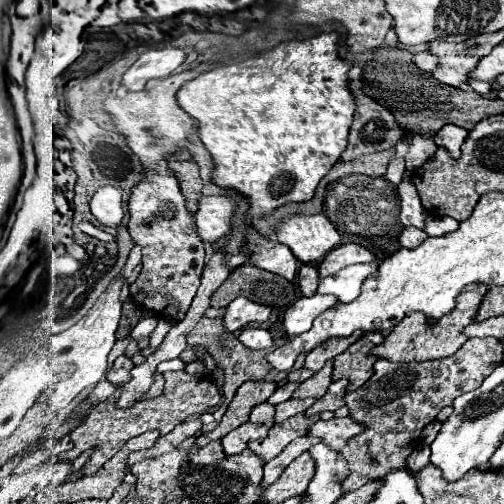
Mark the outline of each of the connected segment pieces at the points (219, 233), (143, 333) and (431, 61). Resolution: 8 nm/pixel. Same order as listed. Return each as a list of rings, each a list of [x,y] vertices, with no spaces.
[[[229,195],[201,197],[199,211],[195,213],[197,233],[203,243],[215,243],[231,229],[231,219],[235,215],[237,201]]]
[[[147,317],[141,319],[139,323],[131,331],[130,336],[133,340],[139,341],[141,337],[149,337],[153,333],[153,329],[157,327],[158,318],[157,317]]]
[[[421,51],[421,53],[415,53],[413,55],[413,63],[423,69],[423,71],[431,71],[435,65],[437,65],[437,57],[431,55],[429,51]]]

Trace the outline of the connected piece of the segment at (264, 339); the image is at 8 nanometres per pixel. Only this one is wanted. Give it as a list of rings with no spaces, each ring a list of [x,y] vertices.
[[[245,327],[239,333],[239,341],[249,349],[269,349],[273,345],[269,331],[265,331],[261,327]]]

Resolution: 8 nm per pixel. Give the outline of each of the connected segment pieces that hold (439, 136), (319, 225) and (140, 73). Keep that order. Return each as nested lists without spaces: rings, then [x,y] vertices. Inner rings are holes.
[[[447,123],[447,125],[443,125],[443,127],[435,133],[433,139],[435,139],[435,143],[437,143],[439,147],[445,147],[451,157],[459,157],[459,147],[461,147],[465,135],[467,135],[465,129],[457,127],[457,125],[453,125],[453,123]]]
[[[323,213],[287,215],[273,229],[277,241],[287,245],[301,263],[319,263],[341,243],[341,235]]]
[[[163,47],[145,51],[123,75],[123,85],[129,91],[143,91],[149,79],[171,75],[185,61],[185,51],[179,47]]]

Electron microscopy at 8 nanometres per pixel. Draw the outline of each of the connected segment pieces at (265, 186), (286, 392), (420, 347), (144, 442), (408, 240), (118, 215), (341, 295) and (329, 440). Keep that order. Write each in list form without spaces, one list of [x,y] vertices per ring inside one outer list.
[[[329,31],[309,39],[283,41],[277,47],[241,63],[215,67],[187,81],[177,91],[177,105],[199,123],[199,139],[215,161],[213,181],[231,187],[251,201],[249,215],[269,215],[287,201],[309,201],[317,183],[329,173],[347,147],[355,99],[349,91],[347,71],[351,61],[339,57],[341,33]]]
[[[281,383],[277,389],[275,389],[275,393],[267,399],[267,403],[269,405],[279,405],[279,403],[283,403],[283,401],[287,401],[287,399],[291,399],[291,393],[297,389],[297,383]]]
[[[469,287],[469,291],[463,291],[461,299],[457,299],[457,307],[453,309],[453,315],[445,315],[441,323],[429,323],[425,315],[407,315],[385,337],[381,345],[371,349],[371,355],[375,355],[377,359],[389,359],[389,361],[401,361],[401,363],[411,363],[411,361],[421,363],[421,361],[433,361],[433,359],[443,359],[453,355],[467,341],[467,337],[463,335],[463,329],[475,321],[475,313],[485,293],[487,293],[487,287]]]
[[[147,431],[147,433],[143,433],[143,435],[137,435],[137,437],[135,437],[135,439],[137,439],[137,451],[151,447],[151,445],[157,441],[157,437],[159,437],[157,431]]]
[[[405,227],[403,233],[401,233],[401,237],[399,237],[399,243],[401,243],[401,247],[413,249],[413,247],[421,245],[425,239],[427,239],[427,235],[425,235],[423,229],[417,229],[417,227]]]
[[[99,187],[91,199],[91,213],[93,217],[105,227],[117,227],[123,219],[121,209],[121,193],[115,187]]]
[[[361,263],[361,265],[345,267],[337,275],[321,279],[317,293],[335,295],[341,303],[349,303],[359,297],[363,279],[367,279],[369,275],[375,275],[375,271],[377,271],[377,263]]]
[[[333,417],[331,421],[319,419],[309,429],[309,437],[319,439],[321,443],[329,445],[333,451],[341,451],[341,447],[345,445],[345,441],[351,439],[351,437],[355,437],[361,429],[363,429],[363,425],[355,423],[351,417],[345,417],[345,419]]]

